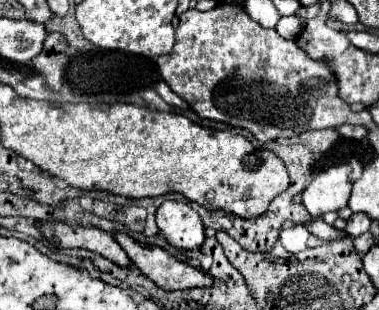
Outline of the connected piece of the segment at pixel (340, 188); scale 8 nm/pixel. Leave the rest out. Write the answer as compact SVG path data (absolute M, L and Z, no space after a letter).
M351 165L331 166L327 171L319 173L301 193L305 209L313 217L321 217L327 211L339 211L345 207L351 195L349 173Z

